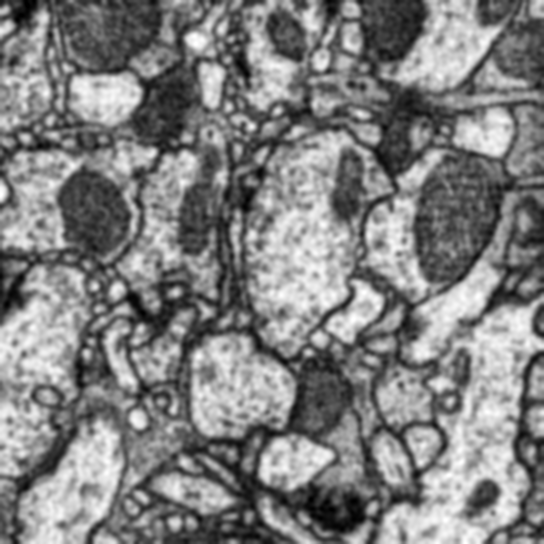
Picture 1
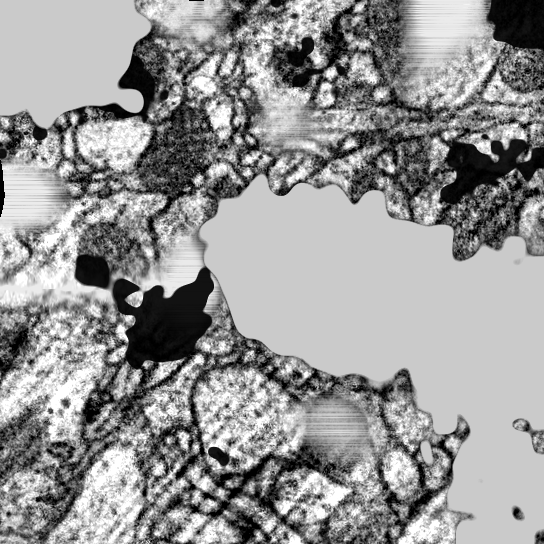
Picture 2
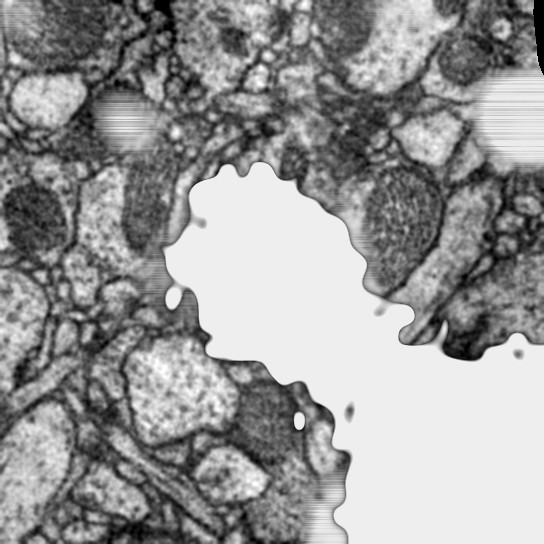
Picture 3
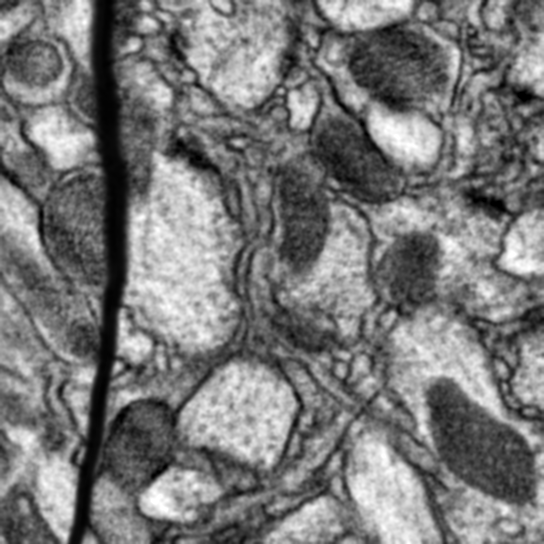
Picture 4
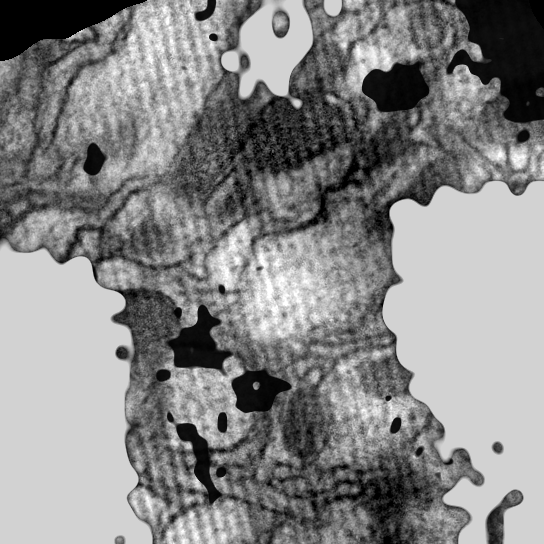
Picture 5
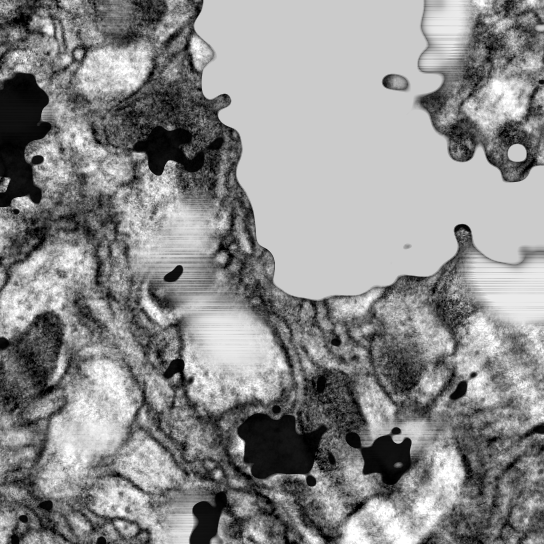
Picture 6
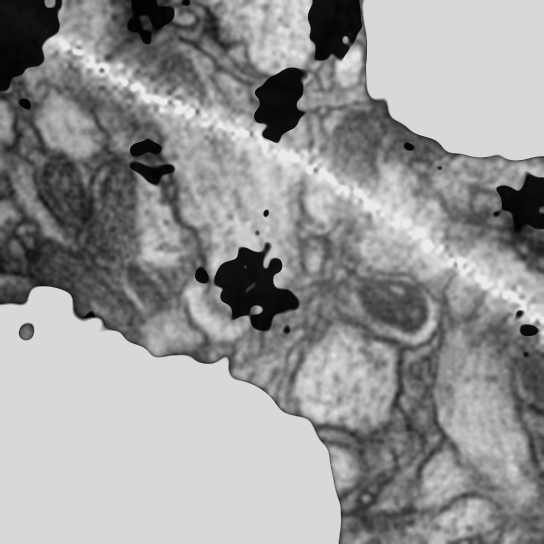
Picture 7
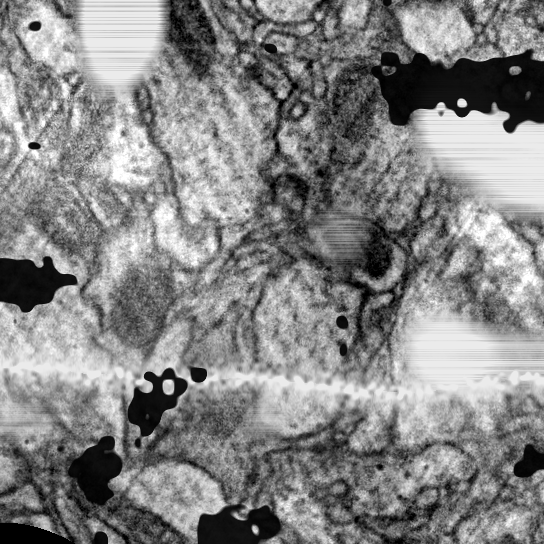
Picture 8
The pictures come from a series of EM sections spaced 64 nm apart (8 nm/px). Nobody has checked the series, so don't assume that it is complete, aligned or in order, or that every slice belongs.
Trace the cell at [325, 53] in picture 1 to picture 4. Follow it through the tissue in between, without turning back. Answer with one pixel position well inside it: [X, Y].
[202, 105]

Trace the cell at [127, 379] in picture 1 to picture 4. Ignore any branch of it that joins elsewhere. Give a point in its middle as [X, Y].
[362, 365]

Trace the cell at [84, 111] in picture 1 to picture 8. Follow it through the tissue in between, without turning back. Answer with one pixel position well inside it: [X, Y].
[434, 30]

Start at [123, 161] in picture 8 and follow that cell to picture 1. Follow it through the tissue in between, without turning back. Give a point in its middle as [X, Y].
[423, 238]

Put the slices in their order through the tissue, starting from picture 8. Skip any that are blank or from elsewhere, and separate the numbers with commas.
8, 7, 6, 5, 4, 3, 2, 1

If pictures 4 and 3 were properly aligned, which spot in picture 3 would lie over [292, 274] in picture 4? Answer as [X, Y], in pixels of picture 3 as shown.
[146, 242]

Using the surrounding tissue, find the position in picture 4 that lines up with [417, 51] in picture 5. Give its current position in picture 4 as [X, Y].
[57, 80]

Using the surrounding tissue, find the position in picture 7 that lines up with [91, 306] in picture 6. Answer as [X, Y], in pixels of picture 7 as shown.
[486, 325]

